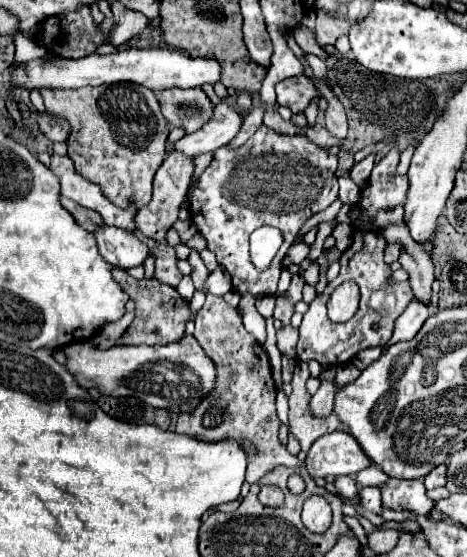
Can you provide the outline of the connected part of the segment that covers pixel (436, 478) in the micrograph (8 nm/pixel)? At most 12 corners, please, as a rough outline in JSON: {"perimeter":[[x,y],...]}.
{"perimeter":[[446,466],[434,468],[424,478],[426,488],[446,484]]}

